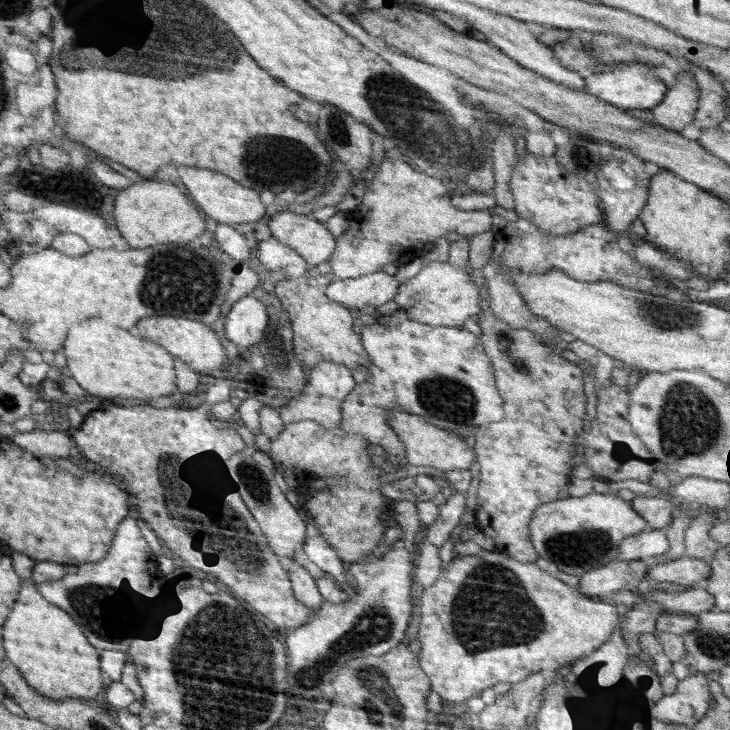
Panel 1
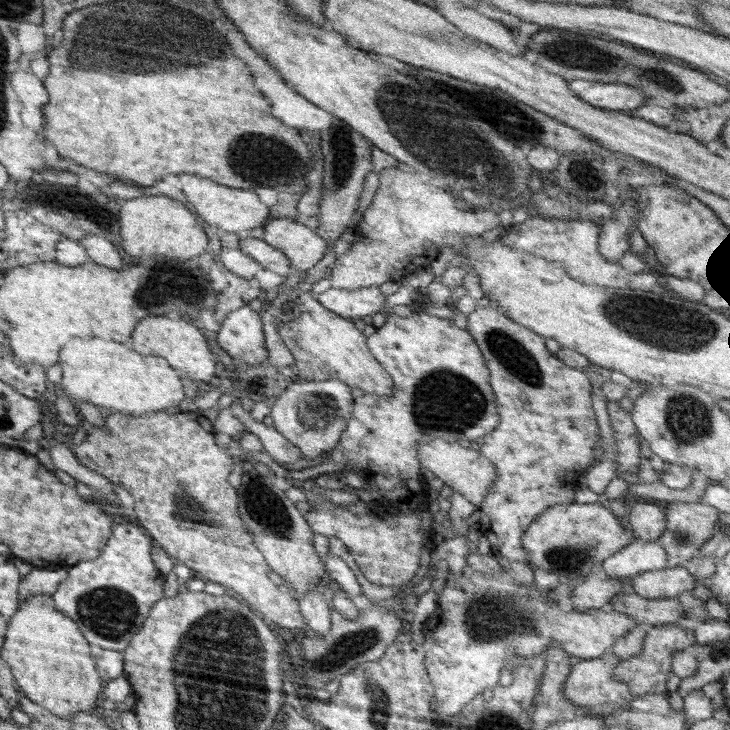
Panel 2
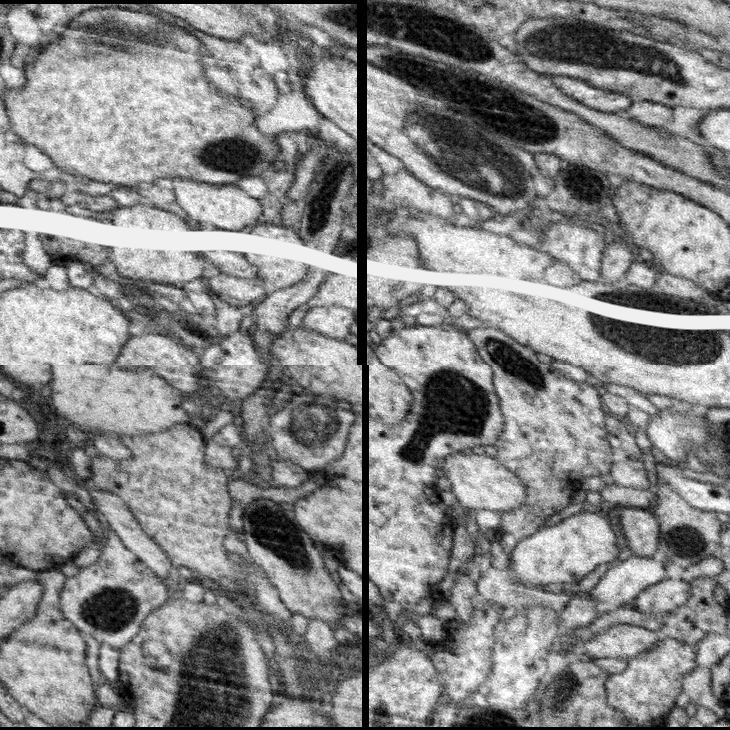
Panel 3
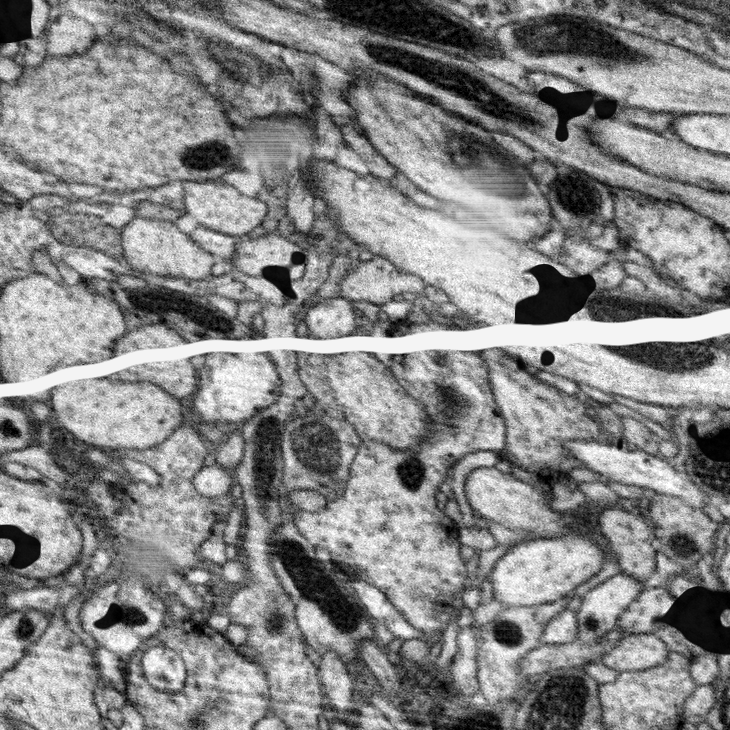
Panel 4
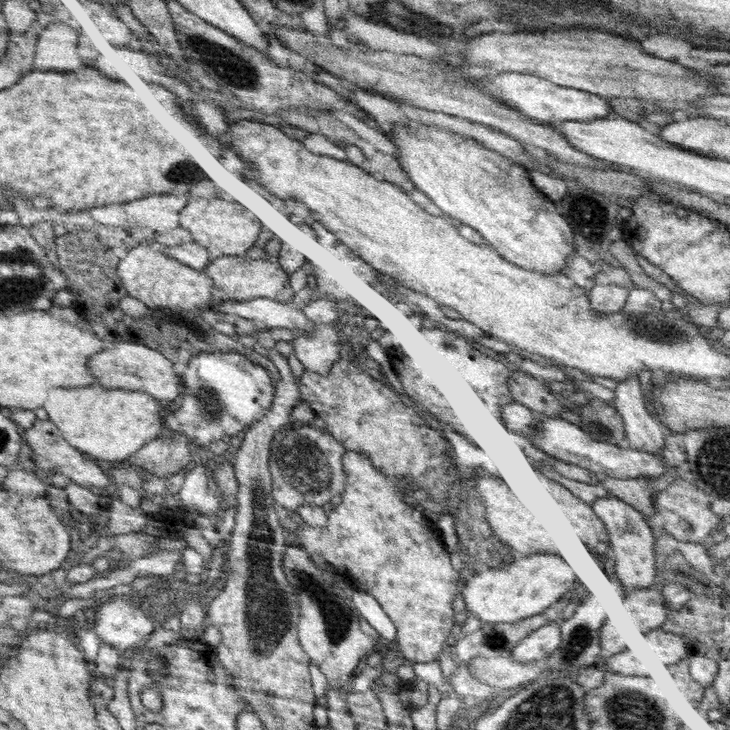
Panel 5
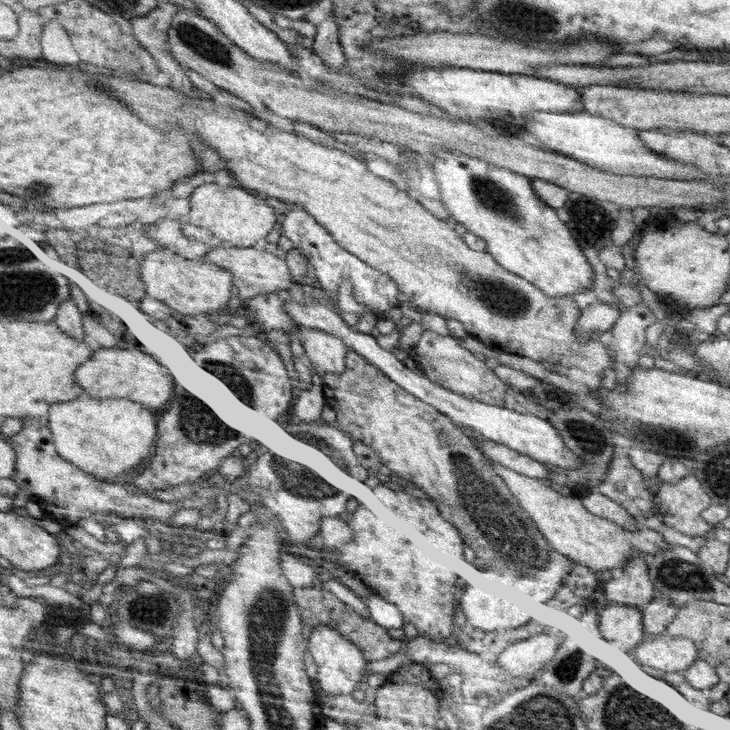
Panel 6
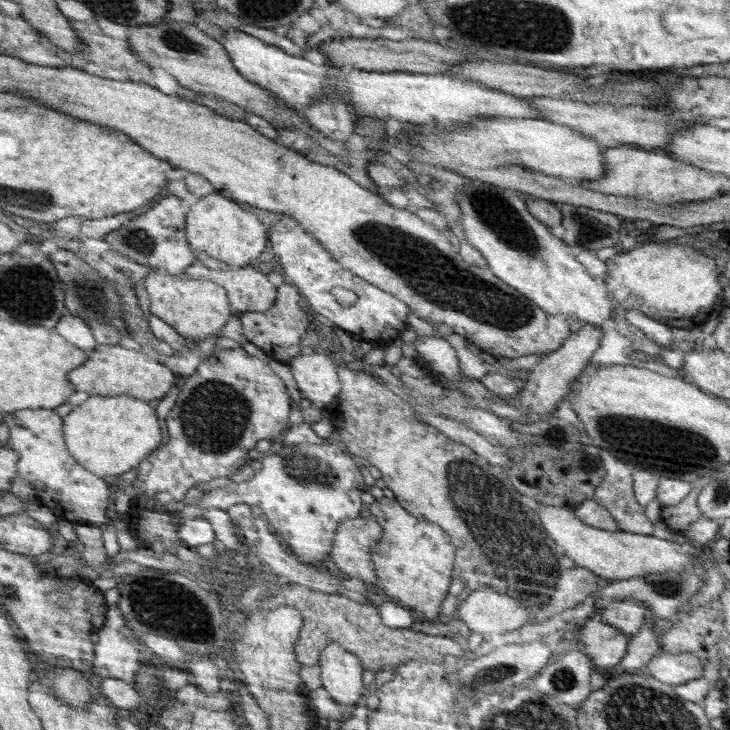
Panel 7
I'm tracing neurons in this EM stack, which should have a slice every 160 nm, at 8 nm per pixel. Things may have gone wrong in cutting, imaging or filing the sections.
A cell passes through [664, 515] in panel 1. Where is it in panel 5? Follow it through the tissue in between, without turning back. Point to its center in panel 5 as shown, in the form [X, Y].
[633, 542]

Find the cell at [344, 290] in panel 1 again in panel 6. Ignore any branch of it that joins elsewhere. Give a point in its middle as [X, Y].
[327, 353]

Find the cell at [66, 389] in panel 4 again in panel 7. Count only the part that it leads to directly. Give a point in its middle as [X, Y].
[110, 435]

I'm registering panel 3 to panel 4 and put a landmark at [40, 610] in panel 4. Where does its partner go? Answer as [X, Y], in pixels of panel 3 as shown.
[35, 600]

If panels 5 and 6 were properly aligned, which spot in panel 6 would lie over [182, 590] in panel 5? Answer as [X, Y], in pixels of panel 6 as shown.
[183, 592]

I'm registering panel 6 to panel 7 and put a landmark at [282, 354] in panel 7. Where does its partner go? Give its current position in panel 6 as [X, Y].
[289, 344]

